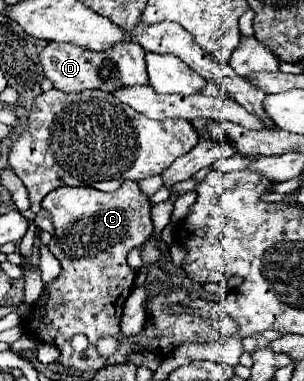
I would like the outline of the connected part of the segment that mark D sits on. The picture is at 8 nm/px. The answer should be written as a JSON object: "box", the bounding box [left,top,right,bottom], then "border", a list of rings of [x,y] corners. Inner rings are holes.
{"box":[40,42,148,92],"border":[[[50,42],[40,54],[40,62],[46,78],[54,82],[54,88],[62,92],[80,92],[86,88],[98,88],[112,92],[112,88],[148,84],[144,48],[140,44],[118,44],[118,48],[106,52],[90,52],[74,44],[56,44]]]}

